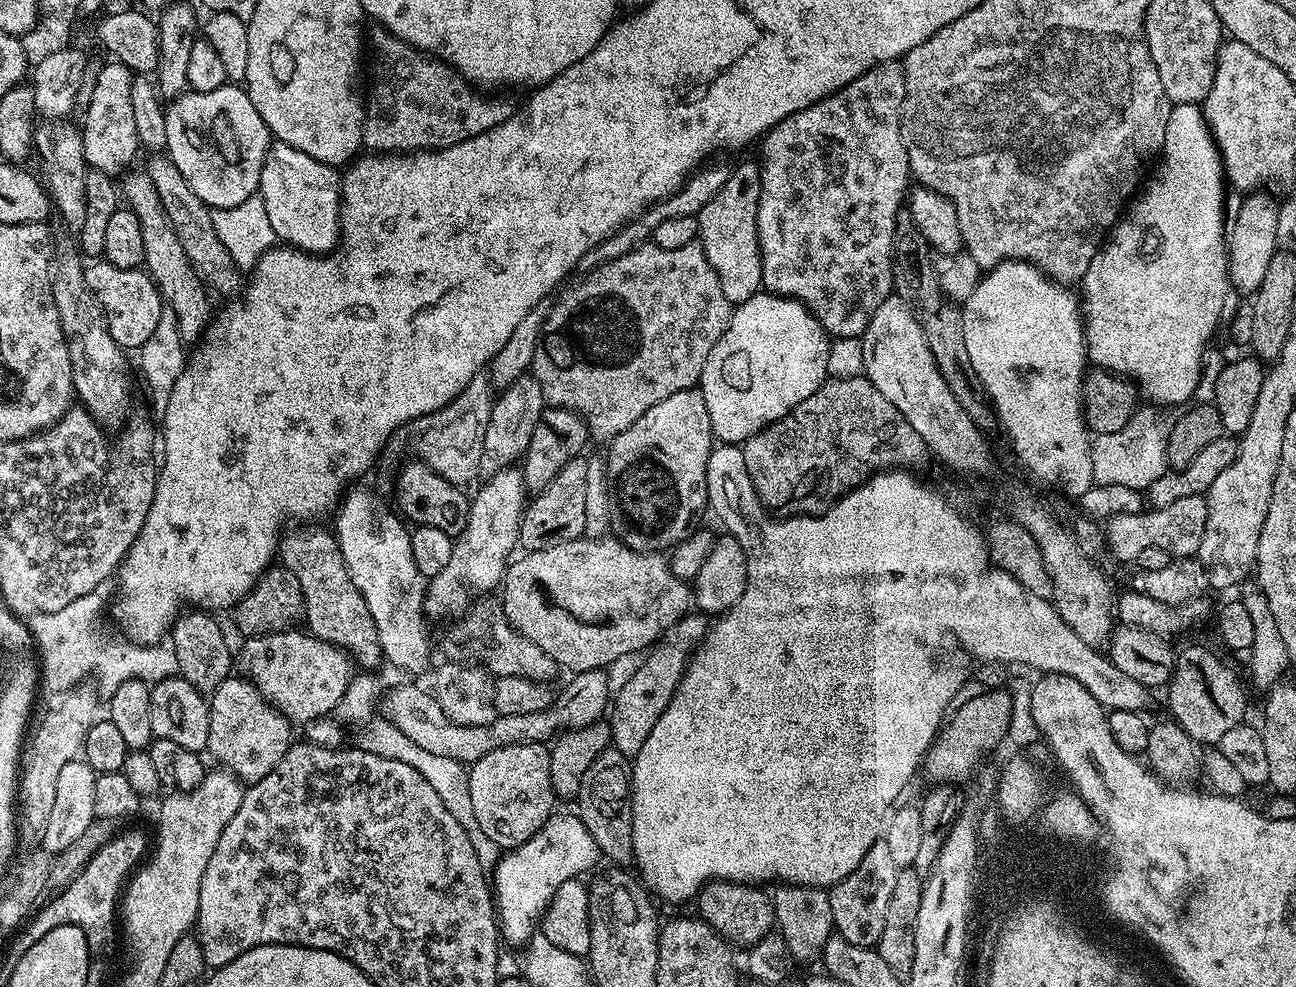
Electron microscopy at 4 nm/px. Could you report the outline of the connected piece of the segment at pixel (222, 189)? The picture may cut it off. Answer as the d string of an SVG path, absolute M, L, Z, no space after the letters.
M235 83L223 84L218 90L209 92L185 91L167 105L166 118L166 155L172 160L187 186L212 210L215 208L232 208L242 204L260 191L259 179L267 154L273 147L274 137L269 132L266 122L262 122L262 114L254 110L254 102L250 102L247 91L240 92Z

